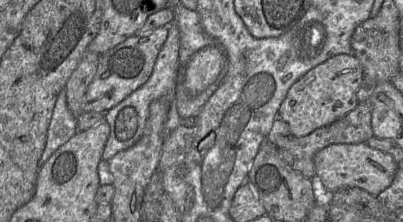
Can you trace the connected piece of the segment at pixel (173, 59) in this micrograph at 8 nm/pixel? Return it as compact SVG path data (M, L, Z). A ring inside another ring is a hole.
M174 21L169 26L168 36L164 42L154 65L152 74L149 79L141 87L133 91L129 96L127 96L123 101L109 109L104 114L104 120L110 126L110 134L106 141L104 151L103 151L103 160L110 160L116 154L121 151L131 148L143 135L144 128L146 126L147 119L149 117L149 107L152 101L155 100L166 100L167 106L169 106L168 117L165 122L166 136L169 131L174 130L179 124L181 124L181 117L178 114L177 106L175 102L176 97L176 87L178 82L180 82L180 71L181 64L179 62L179 49L180 49L180 31L178 25ZM133 107L137 113L138 127L132 138L121 141L116 137L115 128L116 128L116 119L119 112L126 108Z

